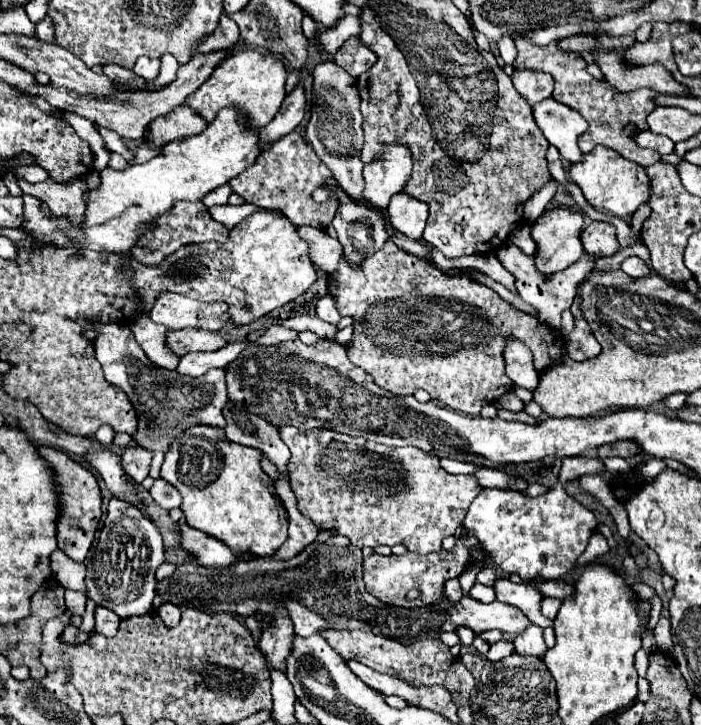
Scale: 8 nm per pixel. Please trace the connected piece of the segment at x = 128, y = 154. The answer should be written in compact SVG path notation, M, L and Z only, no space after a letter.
M98 127L98 133L104 137L104 143L106 143L106 147L108 147L110 151L122 155L126 161L132 161L132 159L134 159L134 153L122 143L120 135L116 135L114 131L108 131L108 129L104 129L104 127Z

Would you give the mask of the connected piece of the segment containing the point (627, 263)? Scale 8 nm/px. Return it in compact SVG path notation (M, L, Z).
M634 255L628 257L628 259L624 259L622 265L620 265L620 269L622 269L626 275L634 277L634 279L644 277L644 275L650 275L650 269L646 267L646 263L644 263L640 257L634 257Z

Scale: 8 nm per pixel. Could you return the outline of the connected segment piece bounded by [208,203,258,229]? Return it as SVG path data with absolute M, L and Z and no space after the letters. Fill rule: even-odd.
M242 203L238 207L232 207L232 205L216 205L216 207L210 207L210 215L212 219L216 219L218 223L224 223L228 229L236 227L236 223L240 223L244 217L248 217L250 213L254 213L258 207L254 205L248 205L248 203Z

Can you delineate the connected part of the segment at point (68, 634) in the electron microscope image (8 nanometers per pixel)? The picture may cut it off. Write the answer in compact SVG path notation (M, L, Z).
M73 625L67 626L60 635L60 639L64 639L64 643L82 643L86 637L88 637L86 633L81 632L78 627Z

